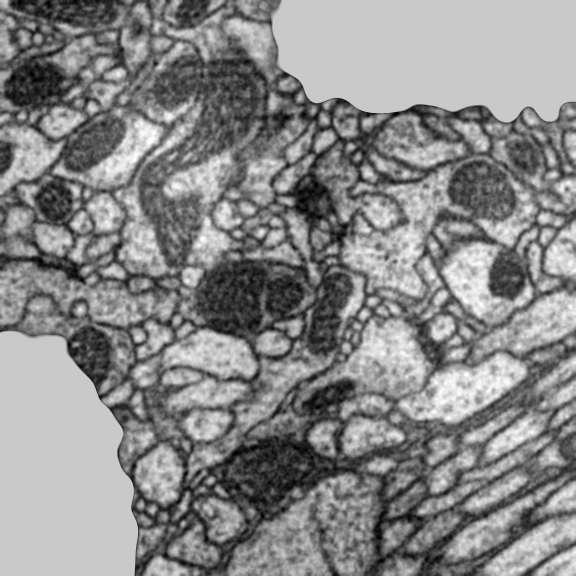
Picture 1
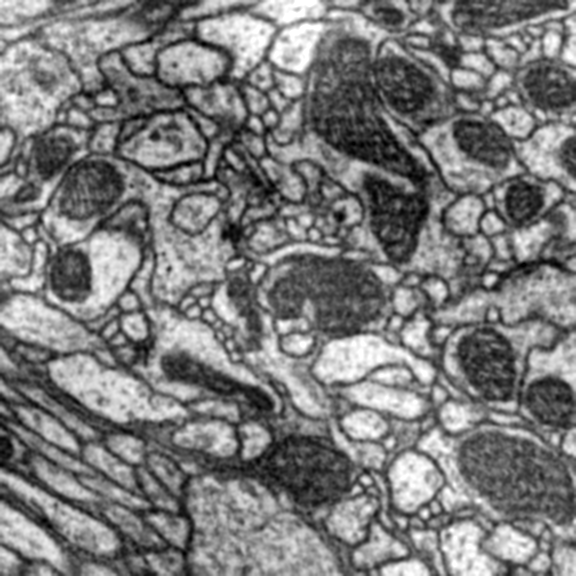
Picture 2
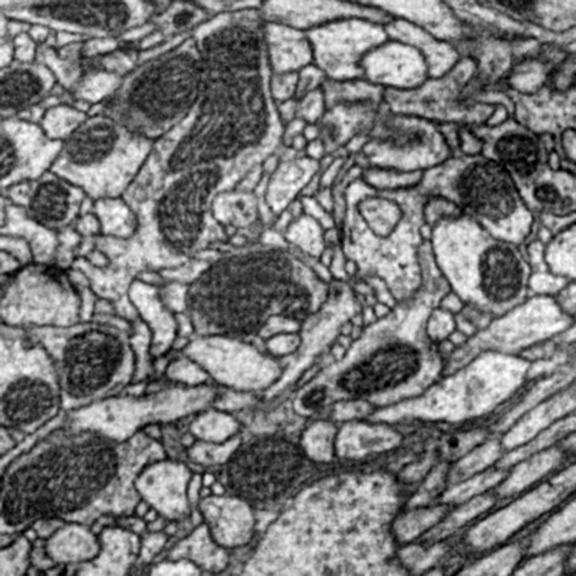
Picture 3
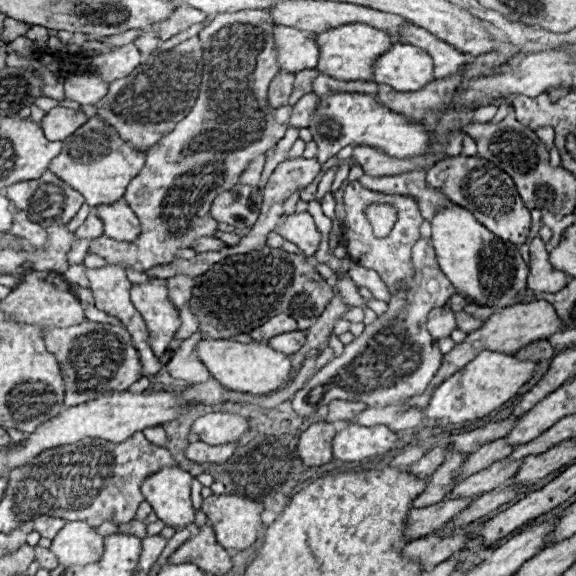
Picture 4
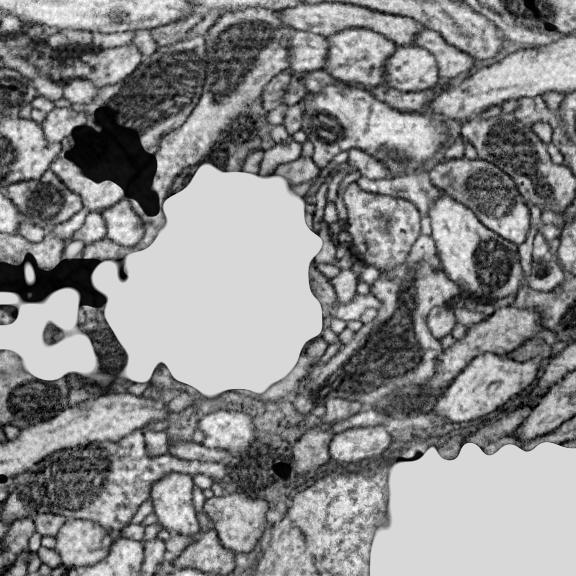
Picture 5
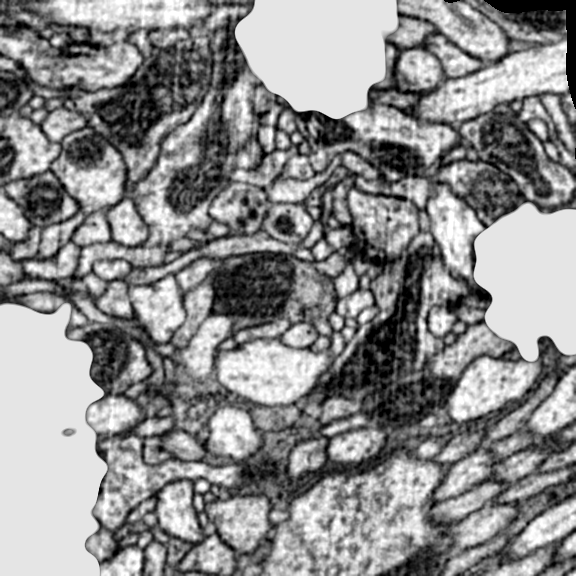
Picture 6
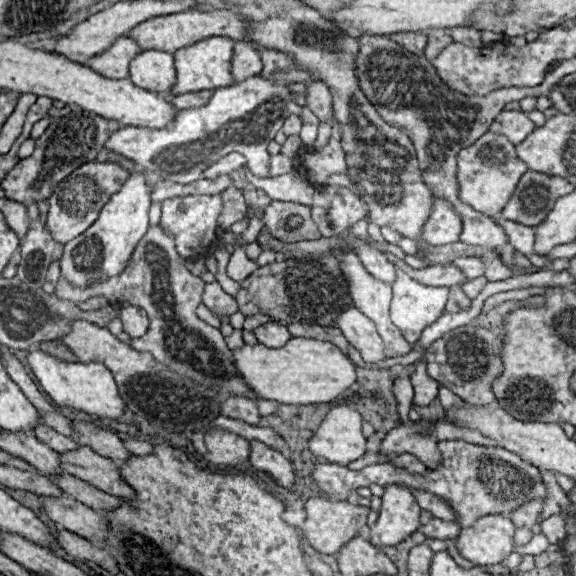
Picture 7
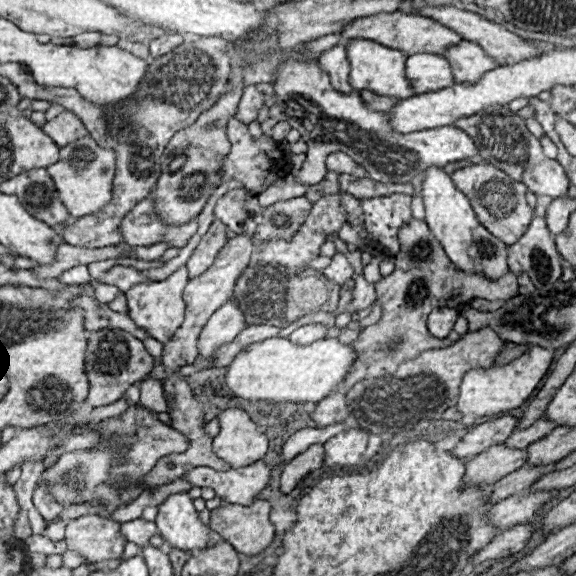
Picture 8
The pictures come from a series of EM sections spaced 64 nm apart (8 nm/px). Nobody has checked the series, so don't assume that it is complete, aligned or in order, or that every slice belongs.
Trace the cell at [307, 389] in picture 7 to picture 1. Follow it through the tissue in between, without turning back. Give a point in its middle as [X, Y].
[214, 353]

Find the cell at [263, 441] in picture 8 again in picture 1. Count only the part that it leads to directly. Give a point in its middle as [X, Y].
[201, 426]

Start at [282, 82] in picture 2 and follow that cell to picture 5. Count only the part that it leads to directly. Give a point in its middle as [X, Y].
[274, 96]

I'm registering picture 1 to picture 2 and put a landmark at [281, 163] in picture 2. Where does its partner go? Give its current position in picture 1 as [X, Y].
[294, 163]

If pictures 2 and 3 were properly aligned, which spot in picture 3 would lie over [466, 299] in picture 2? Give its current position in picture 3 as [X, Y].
[109, 299]

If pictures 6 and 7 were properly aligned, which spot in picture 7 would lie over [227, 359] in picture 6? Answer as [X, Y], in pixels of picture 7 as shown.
[348, 359]

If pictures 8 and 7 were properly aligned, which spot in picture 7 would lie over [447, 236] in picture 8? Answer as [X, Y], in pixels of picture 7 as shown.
[128, 236]

